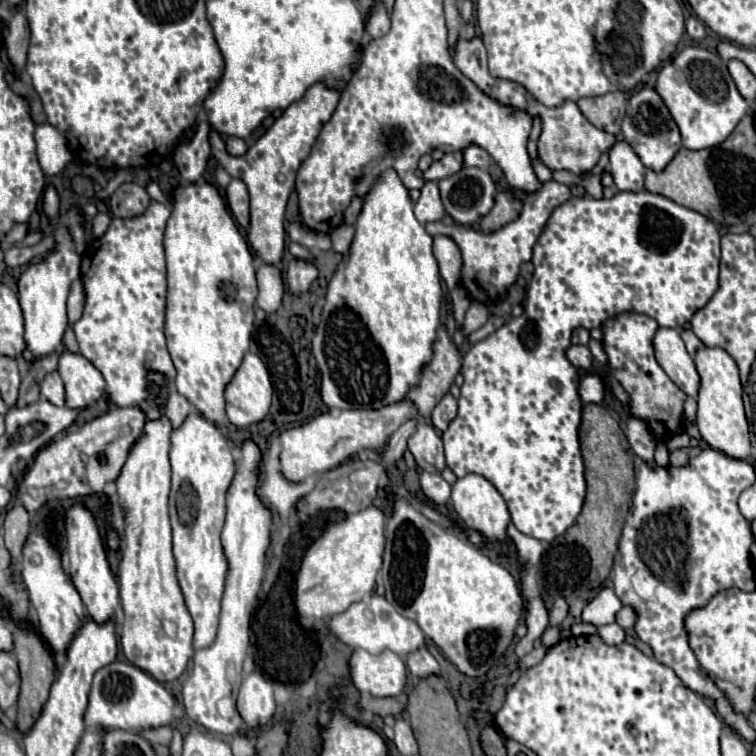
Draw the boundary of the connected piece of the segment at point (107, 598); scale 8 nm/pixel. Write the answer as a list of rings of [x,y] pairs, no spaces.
[[[73,505],[67,511],[65,541],[67,541],[65,551],[69,553],[69,577],[81,595],[87,615],[91,619],[97,619],[97,623],[105,623],[105,619],[113,619],[119,607],[119,587],[117,587],[117,581],[113,579],[109,561],[107,561],[107,551],[99,535],[97,523],[83,505]]]

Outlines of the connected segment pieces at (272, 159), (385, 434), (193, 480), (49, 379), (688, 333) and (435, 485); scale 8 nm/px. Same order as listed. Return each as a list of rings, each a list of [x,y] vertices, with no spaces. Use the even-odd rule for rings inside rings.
[[[317,83],[313,85],[303,99],[291,103],[283,115],[267,129],[265,135],[261,135],[243,157],[233,157],[227,153],[225,143],[219,133],[211,131],[211,149],[217,163],[231,175],[241,179],[251,197],[251,225],[247,231],[249,243],[257,255],[261,255],[261,261],[277,265],[281,261],[283,249],[285,249],[285,229],[283,229],[283,215],[285,205],[289,199],[289,193],[295,185],[295,175],[299,165],[309,155],[321,127],[329,121],[339,101],[339,91],[327,89],[325,85]]]
[[[399,401],[377,411],[353,409],[339,411],[339,415],[335,411],[323,413],[299,429],[289,429],[281,433],[281,471],[289,481],[297,483],[313,473],[333,469],[337,467],[337,463],[353,457],[363,449],[381,449],[391,433],[411,417],[415,417],[415,407],[409,401]]]
[[[191,411],[185,421],[171,431],[171,495],[169,517],[173,531],[173,557],[177,581],[183,591],[187,609],[193,617],[193,647],[205,649],[215,641],[219,605],[225,587],[227,559],[221,547],[221,529],[225,523],[225,495],[235,475],[235,463],[227,439],[199,411]],[[177,499],[191,499],[181,503]]]
[[[57,371],[49,373],[43,383],[41,383],[41,397],[47,399],[49,403],[63,407],[65,405],[65,389],[63,389],[63,381],[59,377]]]
[[[685,329],[685,331],[681,331],[681,337],[683,337],[685,345],[687,345],[687,351],[689,351],[689,355],[693,357],[693,355],[695,355],[695,351],[701,347],[701,341],[697,339],[697,335],[695,335],[691,329]]]
[[[423,471],[419,475],[419,483],[421,483],[421,491],[427,497],[427,501],[431,501],[435,505],[445,505],[449,501],[451,485],[439,473],[433,475],[433,473]]]

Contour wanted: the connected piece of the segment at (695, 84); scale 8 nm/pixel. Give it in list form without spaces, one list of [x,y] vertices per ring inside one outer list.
[[[695,45],[685,47],[661,67],[655,91],[675,119],[687,149],[707,149],[723,143],[747,111],[747,101],[739,95],[725,61],[717,53]]]

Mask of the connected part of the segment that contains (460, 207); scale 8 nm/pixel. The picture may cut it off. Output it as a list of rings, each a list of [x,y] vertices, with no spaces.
[[[463,167],[457,175],[439,181],[439,193],[449,217],[461,225],[473,225],[491,211],[495,183],[487,171]]]

